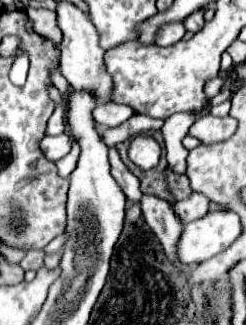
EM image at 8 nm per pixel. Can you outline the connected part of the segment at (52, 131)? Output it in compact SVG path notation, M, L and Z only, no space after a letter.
M54 85L49 87L49 96L56 103L56 108L51 115L51 119L49 119L47 135L60 135L65 133L65 129L67 129L66 103Z

